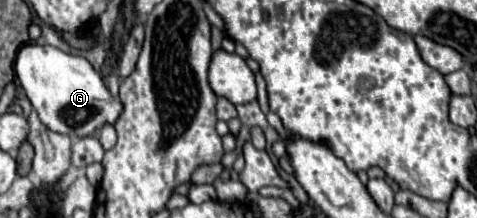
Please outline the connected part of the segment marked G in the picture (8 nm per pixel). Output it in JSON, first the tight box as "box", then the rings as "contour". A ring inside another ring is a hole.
{"box":[16,43,122,137],"contour":[[[28,43],[16,55],[16,77],[22,83],[40,121],[56,133],[70,137],[96,135],[106,123],[114,125],[122,115],[122,101],[110,93],[102,75],[86,57],[64,53],[50,45]]]}

